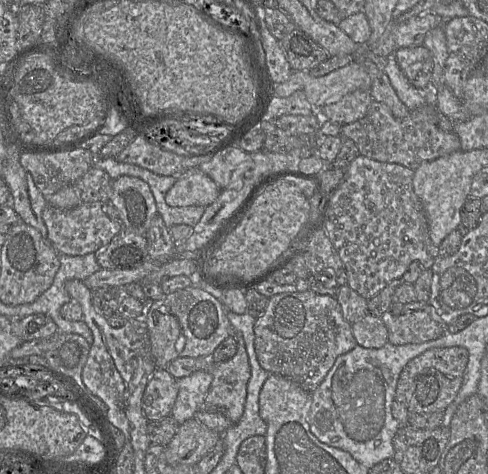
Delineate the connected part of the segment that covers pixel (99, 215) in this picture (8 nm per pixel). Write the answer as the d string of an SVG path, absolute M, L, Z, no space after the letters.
M83 202L72 209L59 209L47 204L42 212L42 218L47 228L46 240L59 254L70 256L84 256L107 246L121 231L122 223L110 219L102 210L102 204Z

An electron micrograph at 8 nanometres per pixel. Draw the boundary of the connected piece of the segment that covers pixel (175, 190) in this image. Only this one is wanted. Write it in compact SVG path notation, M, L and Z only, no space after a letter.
M198 167L191 168L177 177L165 195L165 201L173 207L208 206L218 197L221 189Z

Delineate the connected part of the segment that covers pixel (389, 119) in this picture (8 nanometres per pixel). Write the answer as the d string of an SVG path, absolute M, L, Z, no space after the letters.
M373 100L363 118L342 125L340 136L353 140L361 156L415 170L426 162L461 150L460 138L453 131L453 124L434 102L427 102L409 111L407 117L399 119L393 116L387 105Z

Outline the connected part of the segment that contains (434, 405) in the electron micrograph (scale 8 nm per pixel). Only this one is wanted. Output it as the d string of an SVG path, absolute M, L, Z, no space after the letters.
M453 346L432 348L411 359L402 369L396 386L395 400L402 403L409 412L444 412L455 400L463 383L468 363L468 350Z

